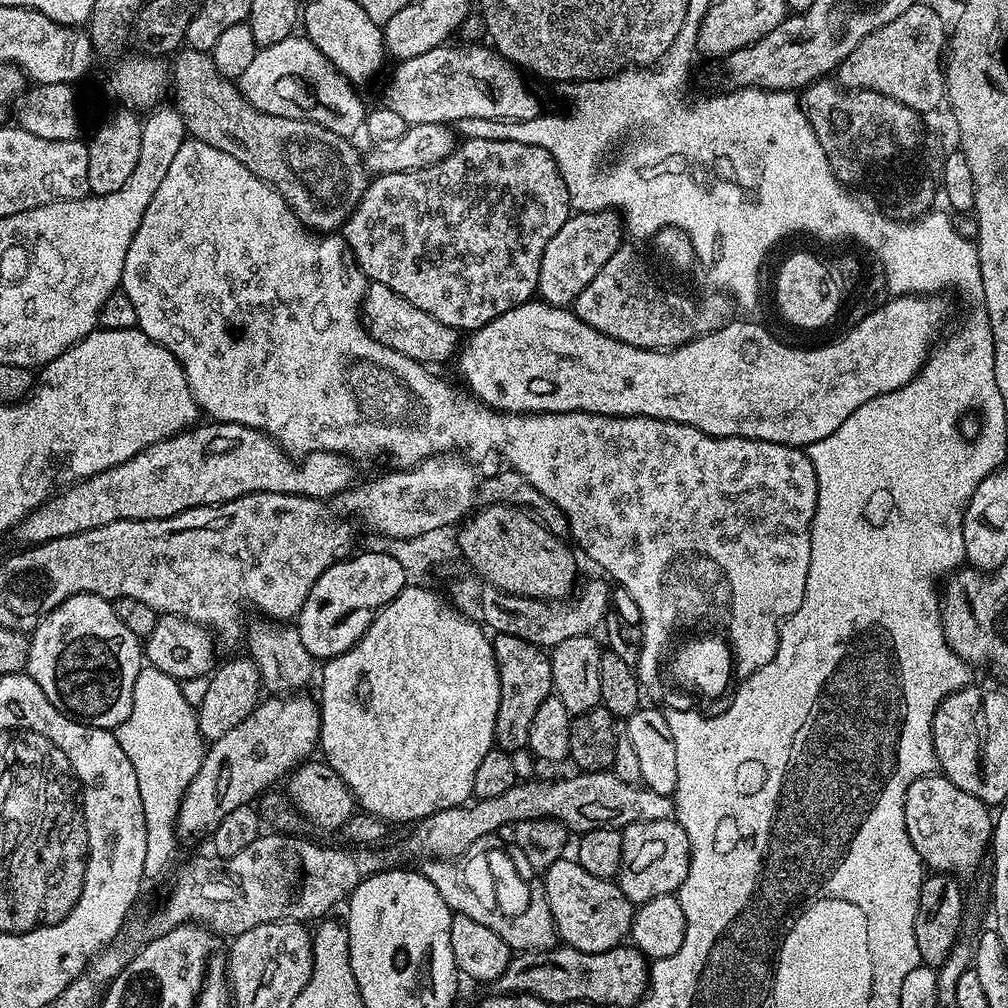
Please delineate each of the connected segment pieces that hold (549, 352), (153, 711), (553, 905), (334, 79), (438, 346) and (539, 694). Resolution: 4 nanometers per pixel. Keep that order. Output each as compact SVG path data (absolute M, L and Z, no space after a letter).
M937 295L896 296L873 308L876 309L869 316L862 317L841 340L836 340L833 344L824 344L821 348L791 348L790 345L775 340L762 325L751 324L748 320L736 318L722 325L718 330L694 338L682 346L661 350L658 348L639 348L638 346L630 346L626 342L618 342L618 338L610 338L606 334L594 330L594 326L586 326L586 322L577 318L575 311L564 306L546 304L533 298L527 300L525 304L514 306L514 310L506 310L506 314L494 318L486 326L477 328L475 332L471 333L459 349L458 361L460 360L460 372L464 375L465 382L463 381L463 383L466 385L467 391L477 400L481 400L482 403L490 408L495 408L498 412L519 412L521 414L589 412L603 416L645 416L666 422L689 424L694 426L694 430L702 430L702 434L710 434L711 436L754 438L762 442L778 442L779 444L789 444L795 448L804 448L826 438L826 434L834 434L834 430L838 430L838 426L842 426L842 422L846 422L846 418L850 418L850 414L854 414L854 410L858 410L858 406L864 406L866 402L870 402L870 398L878 398L882 394L890 394L894 390L906 386L906 382L913 380L920 369L924 367L928 353L937 343L936 335L939 334L940 323L944 320L944 304Z
M151 666L141 667L138 678L134 682L132 709L126 718L116 727L116 741L122 746L126 758L130 758L130 766L134 766L134 774L138 774L138 794L142 794L142 814L146 814L146 866L145 881L156 880L168 868L172 855L176 852L176 819L182 798L194 782L194 774L202 766L202 758L206 751L206 741L198 730L196 708L184 697L181 681L170 678L170 674L162 674L162 670Z
M561 858L551 864L542 879L556 935L567 947L583 952L605 952L621 947L629 939L634 906L626 894L622 894L619 884L586 874L586 870L572 858Z
M300 34L287 36L282 42L274 42L274 46L257 50L254 54L254 62L250 62L250 67L242 70L242 74L238 77L238 87L240 93L250 102L250 106L266 114L299 120L307 117L309 120L323 122L339 136L355 137L355 132L359 128L361 131L366 124L366 107L364 108L359 94L356 93L359 91L320 53L318 46L314 46Z
M369 283L362 305L362 319L364 327L375 340L425 366L437 366L450 356L455 357L462 344L462 336L457 329L438 322L438 318L430 318L426 310L418 310L414 302L406 302L406 298L402 298L402 294L394 294L390 286Z
M499 634L492 640L494 658L500 675L500 697L498 698L498 718L496 719L495 747L504 748L506 751L516 754L518 750L527 749L530 738L530 722L538 706L547 696L553 695L552 690L552 662L549 653L537 644L526 642L522 638L514 638L510 634Z

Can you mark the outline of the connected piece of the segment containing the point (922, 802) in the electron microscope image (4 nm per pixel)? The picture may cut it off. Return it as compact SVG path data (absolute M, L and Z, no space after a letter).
M944 775L919 776L906 790L904 813L914 850L933 873L972 872L983 860L985 863L992 843L993 813L989 805L974 798L974 794L966 794L966 790L958 790Z

